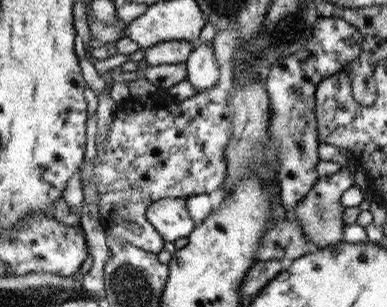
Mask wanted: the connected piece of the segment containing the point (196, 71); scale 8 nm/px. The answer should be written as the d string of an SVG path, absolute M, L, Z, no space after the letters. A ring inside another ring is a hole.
M196 43L194 51L188 56L184 66L187 73L185 80L193 87L195 93L203 92L216 86L219 71L215 64L211 45Z

